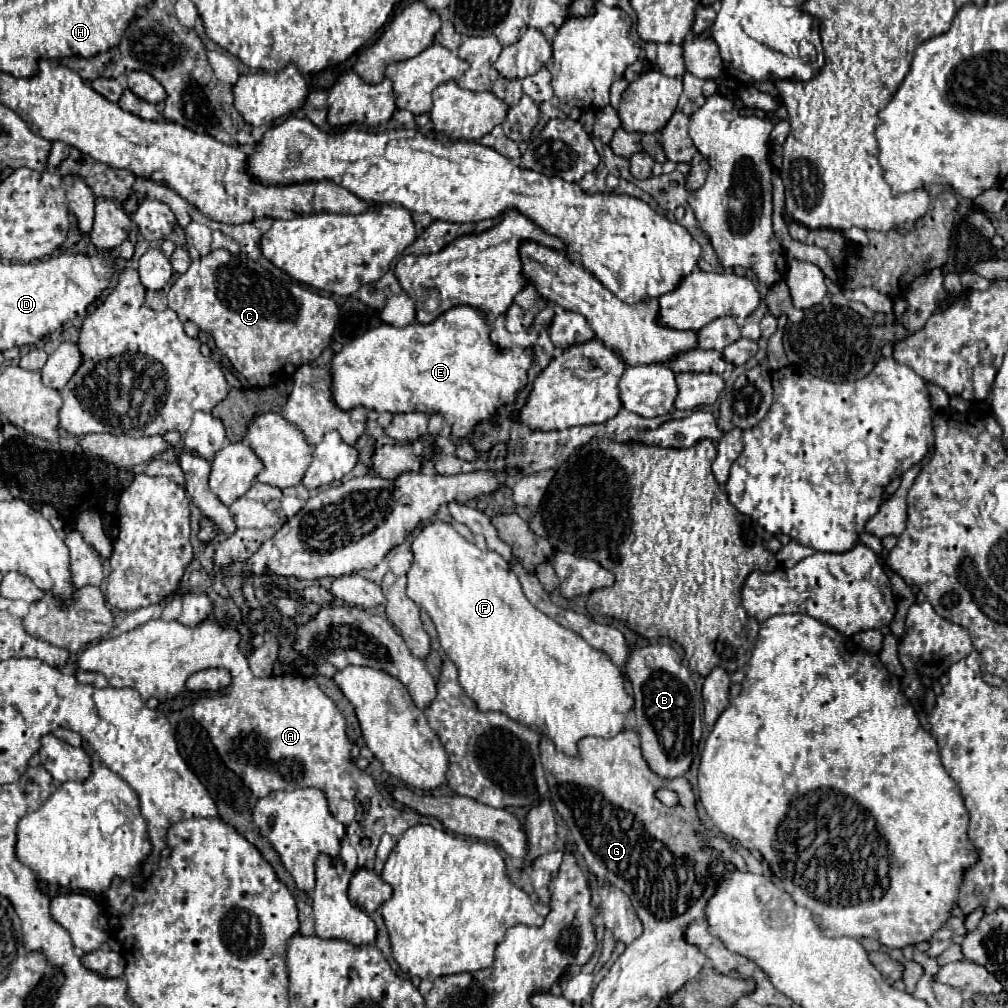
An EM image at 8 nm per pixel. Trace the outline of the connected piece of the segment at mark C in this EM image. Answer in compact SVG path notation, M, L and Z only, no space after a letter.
M213 250L207 256L193 260L189 270L173 282L171 290L167 292L167 298L169 308L177 312L181 322L191 320L199 330L209 332L213 336L221 354L231 360L233 368L253 388L265 388L285 382L295 374L299 366L319 358L319 354L329 348L339 318L339 306L331 296L321 296L303 288L297 282L275 278L257 262L239 258L227 250Z

